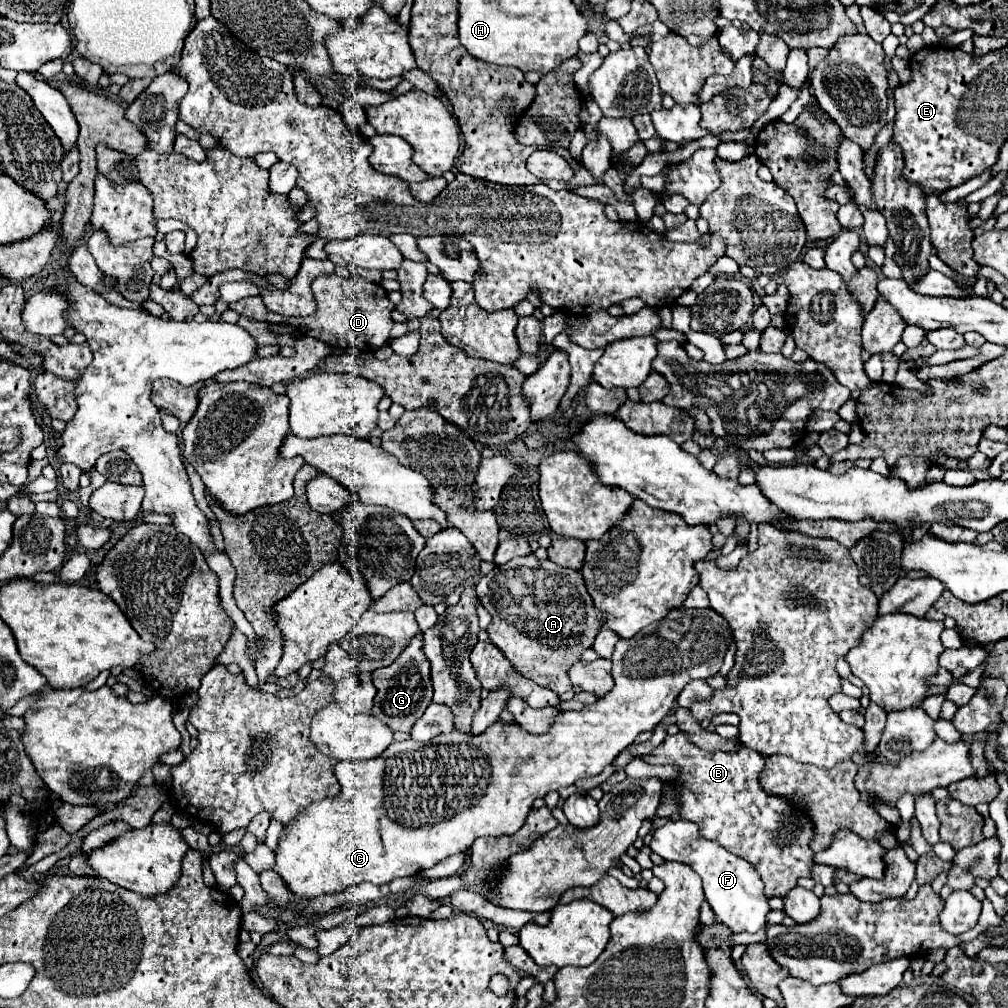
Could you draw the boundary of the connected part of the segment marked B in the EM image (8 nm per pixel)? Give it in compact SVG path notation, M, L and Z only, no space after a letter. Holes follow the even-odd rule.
M684 733L668 735L650 755L642 757L646 763L676 763L680 775L664 783L664 795L680 795L680 815L700 827L700 835L718 843L726 851L750 861L764 883L764 895L784 897L796 887L800 877L810 877L814 865L814 851L808 847L812 839L812 823L806 815L796 815L780 797L768 795L760 789L758 775L764 767L764 757L742 747L736 753L702 751L688 743ZM792 827L792 833L780 837L780 831Z

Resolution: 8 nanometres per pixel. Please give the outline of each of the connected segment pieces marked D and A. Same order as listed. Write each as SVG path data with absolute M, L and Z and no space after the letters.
M322 275L314 281L314 297L316 297L318 309L316 309L316 315L312 315L312 317L282 317L282 315L266 309L266 305L262 303L262 297L246 297L242 301L230 303L230 309L236 311L238 315L252 317L258 321L292 325L302 335L316 337L318 341L322 341L330 347L342 349L356 347L362 351L373 352L374 349L378 349L378 345L388 343L390 313L392 313L394 305L380 285L366 281L362 277L342 279L336 275Z
M534 555L512 559L510 563L502 567L494 567L488 575L480 579L476 585L476 597L486 607L486 611L492 615L492 623L488 625L486 633L490 643L498 645L498 649L504 653L504 657L514 665L522 677L528 677L536 681L540 687L548 687L554 693L566 693L570 691L570 679L568 669L580 659L580 655L592 647L594 637L598 635L602 627L602 613L594 607L584 579L578 571L564 569L550 559L536 559Z

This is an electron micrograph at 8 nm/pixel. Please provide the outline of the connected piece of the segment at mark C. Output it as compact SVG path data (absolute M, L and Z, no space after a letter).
M672 609L664 619L650 623L648 627L644 627L634 639L626 639L626 641L618 641L612 653L612 675L614 675L614 689L610 691L610 695L606 695L604 699L600 699L594 705L588 705L586 709L580 711L562 711L556 715L554 723L550 725L548 733L544 735L532 735L528 731L524 731L516 721L512 723L504 723L504 721L496 721L492 723L482 735L464 735L458 731L452 731L448 735L438 735L426 743L418 743L414 739L408 741L394 741L390 743L390 747L376 759L368 759L368 761L338 761L334 767L334 775L340 781L340 793L334 799L328 801L318 801L312 803L310 807L306 807L306 811L302 811L302 815L296 815L294 821L290 821L284 829L282 835L278 839L278 849L276 849L276 865L272 867L272 871L276 871L282 881L286 883L286 887L296 895L296 897L306 897L306 899L314 899L318 895L330 895L330 893L342 893L350 887L356 887L360 883L372 883L372 885L388 885L390 881L398 879L398 877L410 877L416 875L420 871L426 871L430 867L434 867L436 863L444 861L450 855L456 855L460 851L466 851L472 847L474 839L482 837L482 835L492 835L492 837L500 837L500 835L514 835L526 821L530 807L534 803L534 799L544 797L548 791L556 791L560 787L570 787L576 779L582 777L594 777L598 773L602 773L602 769L606 765L610 765L614 761L614 757L624 751L626 747L632 745L632 741L636 739L638 733L642 731L652 731L664 717L666 713L672 709L678 691L682 691L682 687L692 681L692 679L708 679L712 675L718 673L724 653L728 649L732 635L730 635L730 627L728 623L712 609Z

